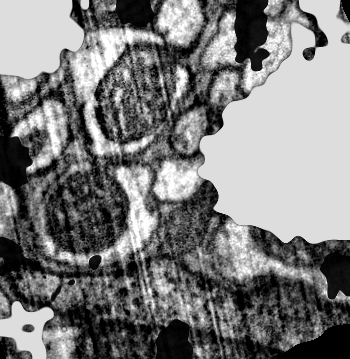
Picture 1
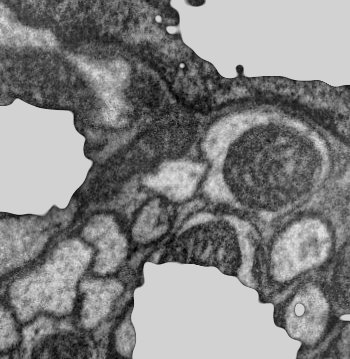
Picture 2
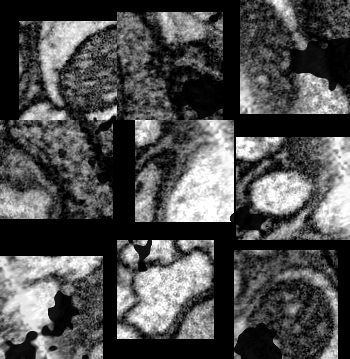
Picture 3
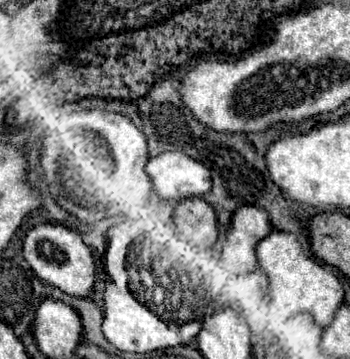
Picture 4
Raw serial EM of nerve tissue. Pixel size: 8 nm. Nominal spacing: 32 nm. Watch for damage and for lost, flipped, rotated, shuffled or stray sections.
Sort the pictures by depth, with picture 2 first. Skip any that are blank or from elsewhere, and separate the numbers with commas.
2, 3, 1, 4

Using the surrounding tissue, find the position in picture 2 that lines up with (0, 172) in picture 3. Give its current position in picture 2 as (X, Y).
(152, 112)

